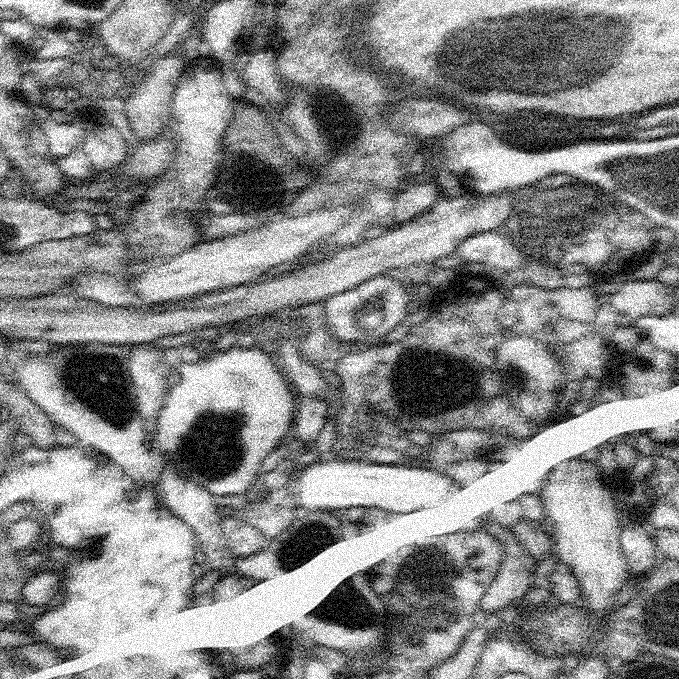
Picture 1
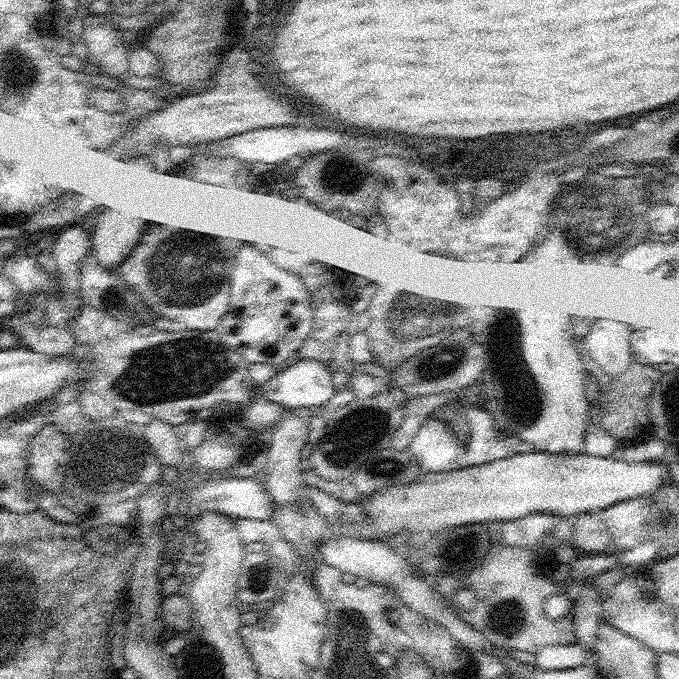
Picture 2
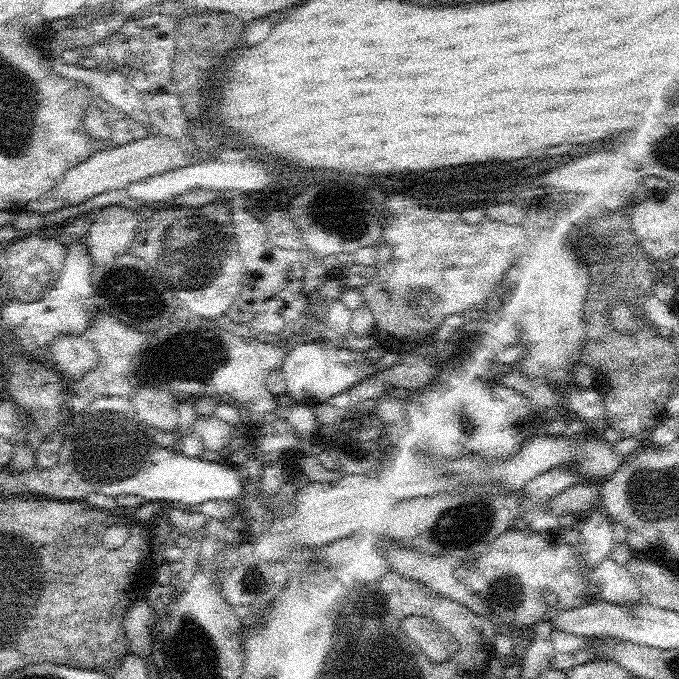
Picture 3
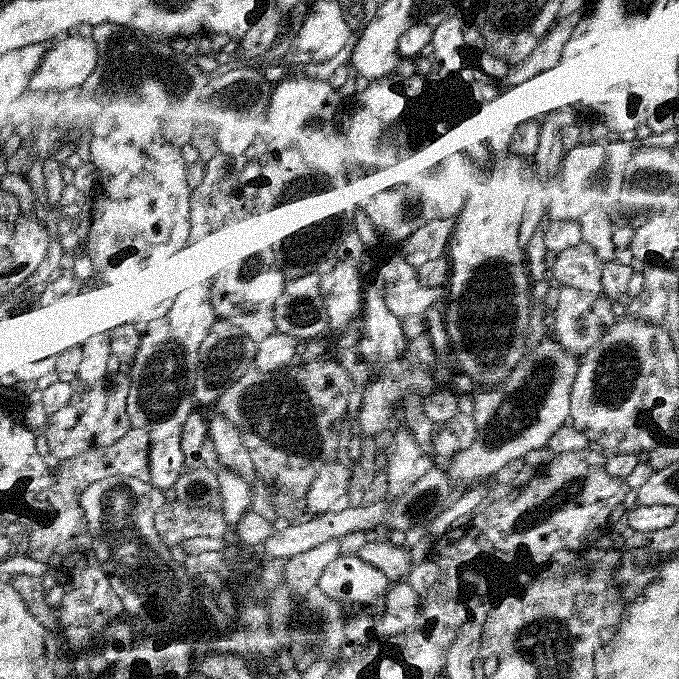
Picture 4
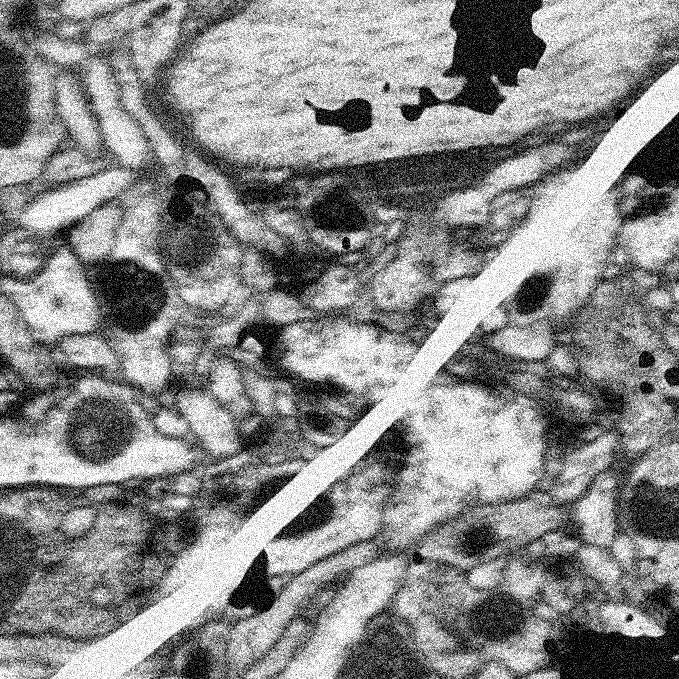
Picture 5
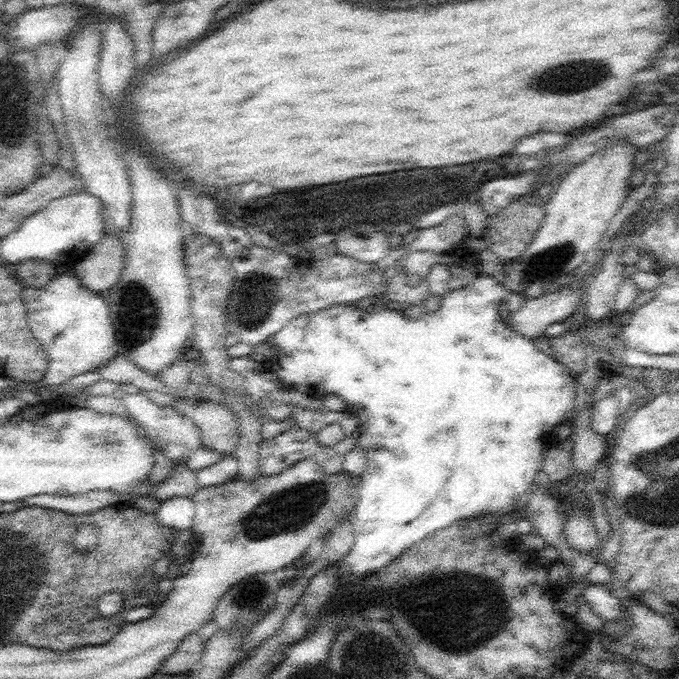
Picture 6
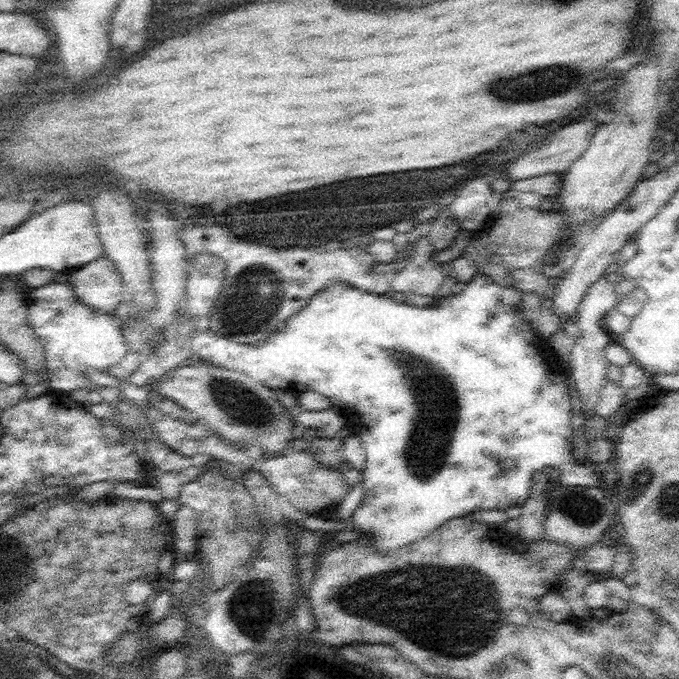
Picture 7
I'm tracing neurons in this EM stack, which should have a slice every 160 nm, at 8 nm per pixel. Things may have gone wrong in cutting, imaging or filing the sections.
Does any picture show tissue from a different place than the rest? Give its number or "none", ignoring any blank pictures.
4

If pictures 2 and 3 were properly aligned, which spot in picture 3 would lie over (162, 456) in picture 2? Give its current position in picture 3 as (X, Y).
(163, 443)

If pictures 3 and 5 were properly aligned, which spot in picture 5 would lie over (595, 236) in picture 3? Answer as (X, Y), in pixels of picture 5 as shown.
(602, 252)

